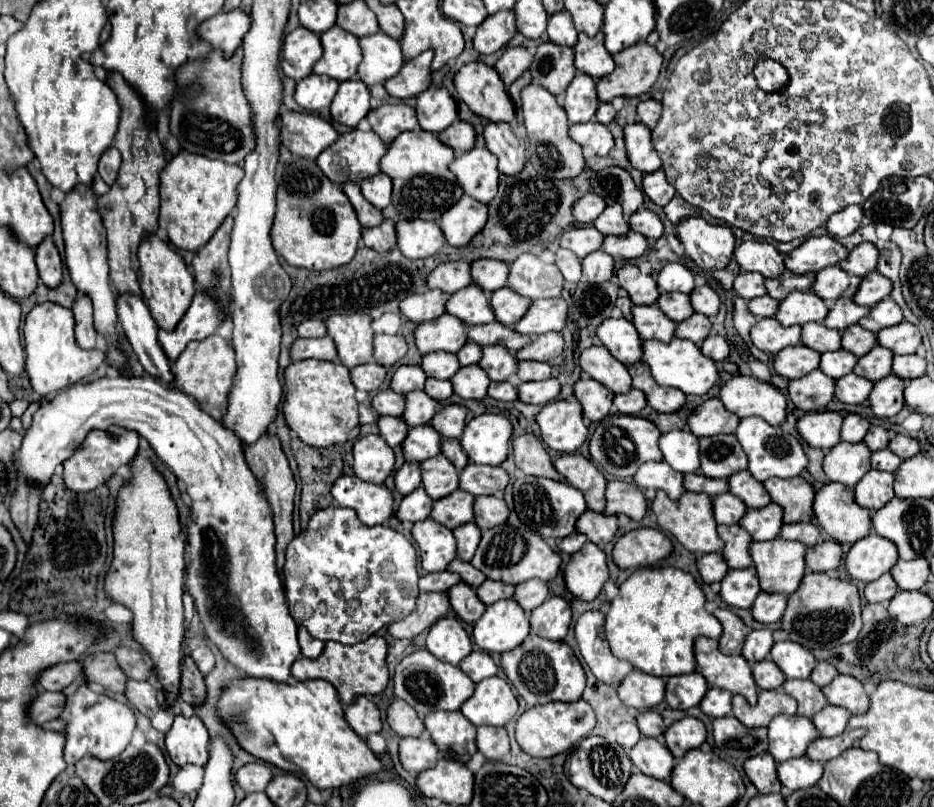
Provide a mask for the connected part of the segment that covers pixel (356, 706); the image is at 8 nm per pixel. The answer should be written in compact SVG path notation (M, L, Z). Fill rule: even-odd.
M357 696L355 702L345 708L345 720L361 738L367 738L373 732L381 732L379 708L365 696Z

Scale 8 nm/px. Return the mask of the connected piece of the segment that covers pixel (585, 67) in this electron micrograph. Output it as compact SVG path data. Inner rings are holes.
M579 32L579 42L575 46L575 66L591 78L603 78L613 72L615 62L603 44L601 32L597 32L595 36Z

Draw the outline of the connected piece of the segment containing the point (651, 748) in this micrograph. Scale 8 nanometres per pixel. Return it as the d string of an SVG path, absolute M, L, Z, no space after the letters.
M641 738L629 752L629 758L637 770L657 780L671 782L671 772L675 766L675 758L669 748L657 738Z

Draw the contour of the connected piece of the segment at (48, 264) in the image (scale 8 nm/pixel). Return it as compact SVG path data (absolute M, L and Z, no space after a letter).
M47 236L47 240L43 240L37 248L35 248L35 260L39 266L39 278L47 288L57 288L63 280L61 272L63 272L63 264L61 264L61 256L53 244L53 238Z

